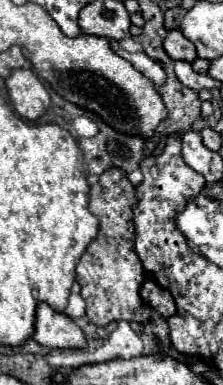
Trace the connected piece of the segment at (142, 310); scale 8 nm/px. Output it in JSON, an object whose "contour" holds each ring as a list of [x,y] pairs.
{"contour":[[[120,168],[106,170],[98,184],[90,188],[90,212],[100,220],[98,236],[88,244],[86,252],[82,254],[78,268],[76,268],[76,280],[82,286],[82,298],[86,300],[86,314],[90,322],[98,326],[106,326],[110,322],[146,322],[152,314],[152,308],[142,302],[140,298],[140,286],[144,284],[144,268],[142,262],[134,250],[134,214],[132,208],[136,206],[136,188],[126,178],[126,172]]]}

